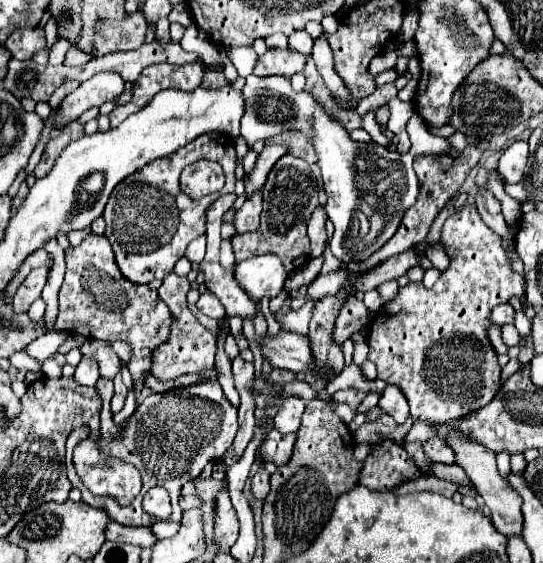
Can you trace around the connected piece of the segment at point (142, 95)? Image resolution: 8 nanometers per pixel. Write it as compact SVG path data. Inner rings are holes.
M158 63L140 73L138 85L134 89L132 101L124 107L116 107L110 113L112 127L118 127L128 115L140 111L146 103L152 101L152 97L162 89L182 89L182 91L194 91L204 77L204 63L188 63L188 65L170 65L170 63Z

